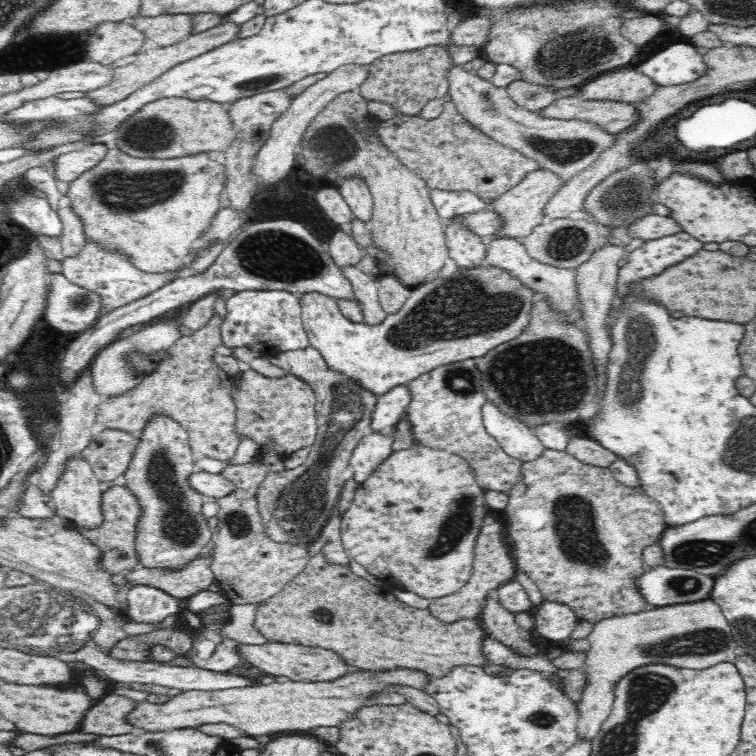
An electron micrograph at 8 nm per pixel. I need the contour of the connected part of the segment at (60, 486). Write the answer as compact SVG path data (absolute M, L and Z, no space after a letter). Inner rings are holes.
M80 454L70 457L65 462L65 469L57 480L55 489L51 490L52 498L56 507L56 515L62 517L71 525L77 528L88 528L94 530L104 524L102 517L102 495L105 485L95 475L93 468L88 461L84 460Z

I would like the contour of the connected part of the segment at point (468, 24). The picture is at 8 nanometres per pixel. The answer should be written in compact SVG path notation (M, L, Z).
M488 14L472 15L464 19L451 32L451 43L454 46L472 46L482 49L489 40L489 31L494 19Z

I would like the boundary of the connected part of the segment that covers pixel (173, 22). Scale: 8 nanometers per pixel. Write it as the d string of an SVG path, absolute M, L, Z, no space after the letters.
M164 14L153 18L138 15L132 26L160 47L170 47L193 35L193 15Z

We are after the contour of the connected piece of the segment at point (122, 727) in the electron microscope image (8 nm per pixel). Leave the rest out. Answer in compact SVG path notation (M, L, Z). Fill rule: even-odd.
M106 694L100 702L95 702L87 710L78 731L84 734L99 734L102 737L130 733L134 726L127 723L127 714L135 707L136 703L135 700L124 698L118 694Z

